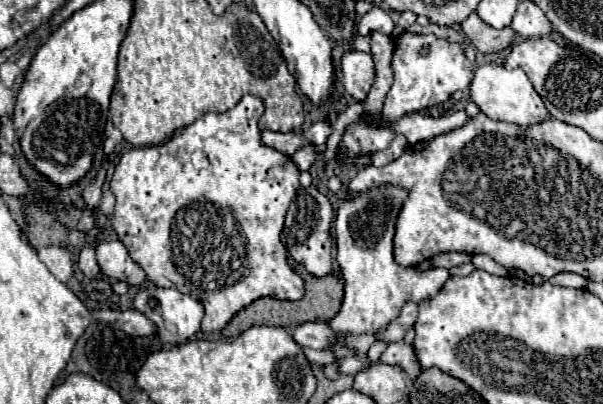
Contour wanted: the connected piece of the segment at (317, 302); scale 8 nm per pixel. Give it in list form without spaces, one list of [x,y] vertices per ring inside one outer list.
[[[329,273],[325,278],[305,280],[305,298],[297,302],[283,302],[277,298],[259,298],[253,304],[239,310],[231,322],[221,330],[223,336],[235,338],[241,332],[245,332],[251,326],[283,326],[283,328],[295,328],[303,322],[329,322],[341,308],[343,300],[343,277],[337,273]]]

